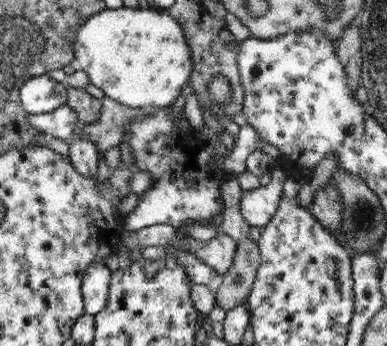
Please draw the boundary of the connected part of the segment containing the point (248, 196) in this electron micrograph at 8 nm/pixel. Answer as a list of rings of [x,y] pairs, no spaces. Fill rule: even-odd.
[[[278,163],[271,168],[270,173],[270,183],[243,191],[242,197],[240,197],[239,206],[243,219],[251,226],[260,229],[270,222],[272,215],[278,209],[283,186],[288,178],[286,169]]]

